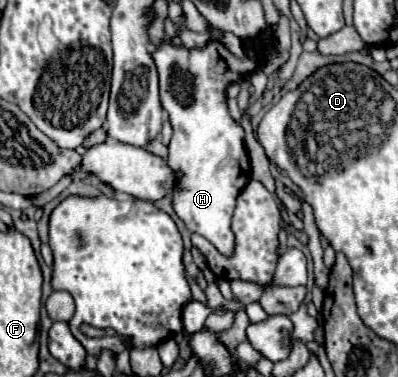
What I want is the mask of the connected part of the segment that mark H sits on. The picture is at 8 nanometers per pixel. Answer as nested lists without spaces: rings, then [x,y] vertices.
[[[269,34],[259,36],[251,48],[245,48],[245,56],[241,60],[235,58],[221,42],[209,42],[203,50],[185,50],[175,48],[167,40],[153,52],[153,60],[159,70],[161,104],[173,126],[173,138],[167,146],[167,164],[175,174],[171,190],[173,210],[191,234],[205,236],[227,256],[233,252],[233,232],[229,224],[235,198],[249,182],[251,166],[243,144],[245,130],[229,116],[225,88],[231,80],[235,82],[243,74],[255,72],[261,66],[265,44],[271,44]]]

